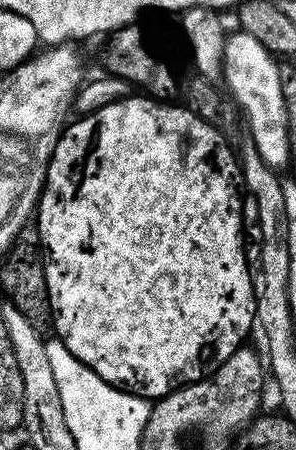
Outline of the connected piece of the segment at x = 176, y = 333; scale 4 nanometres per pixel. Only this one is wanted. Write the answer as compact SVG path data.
M130 95L91 114L82 115L59 135L58 144L51 154L51 163L47 166L47 181L43 183L43 194L37 207L38 245L45 255L43 271L45 284L49 288L53 330L59 333L56 334L58 341L65 344L77 361L83 362L110 386L118 386L139 398L158 400L172 390L204 377L212 367L225 361L246 343L243 341L247 333L251 326L253 330L256 325L255 284L252 267L247 267L247 254L243 251L243 202L239 199L237 154L231 151L232 143L217 132L217 128L205 124L205 120L196 118L194 112L182 105L173 106L174 103L140 95Z

